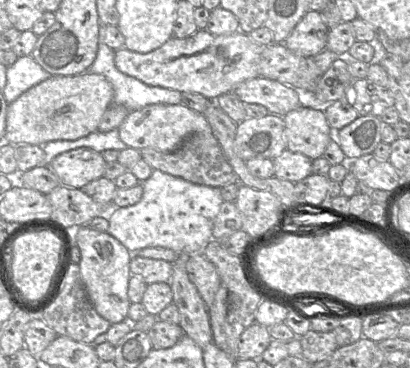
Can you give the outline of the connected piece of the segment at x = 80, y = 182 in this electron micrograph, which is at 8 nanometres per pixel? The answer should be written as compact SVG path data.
M80 147L59 154L47 166L57 175L61 185L81 189L93 180L102 177L107 163L101 153L88 147Z

